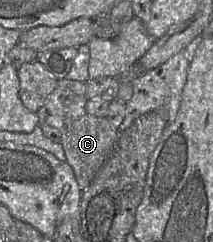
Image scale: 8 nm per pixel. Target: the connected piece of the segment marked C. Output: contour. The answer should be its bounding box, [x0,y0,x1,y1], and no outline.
[37,78,119,192]

